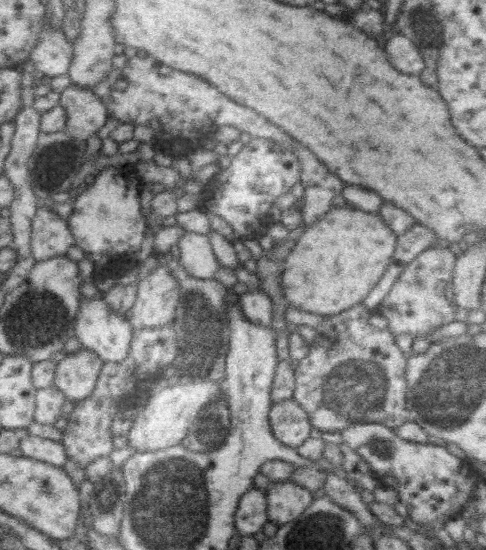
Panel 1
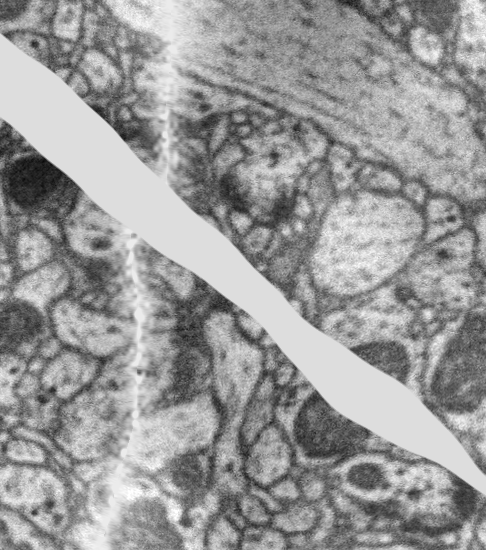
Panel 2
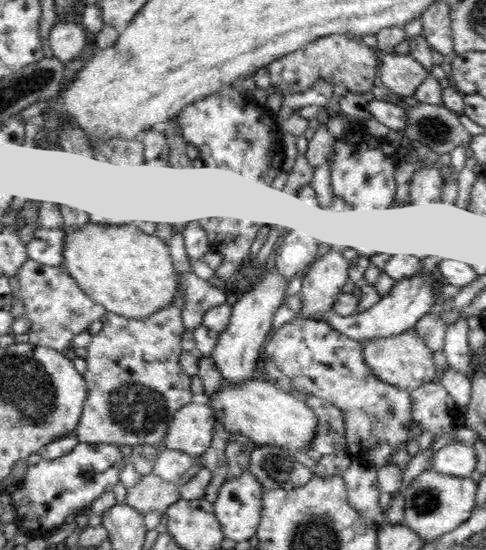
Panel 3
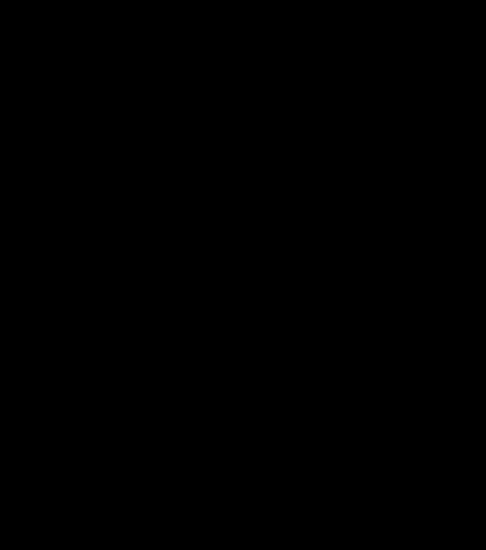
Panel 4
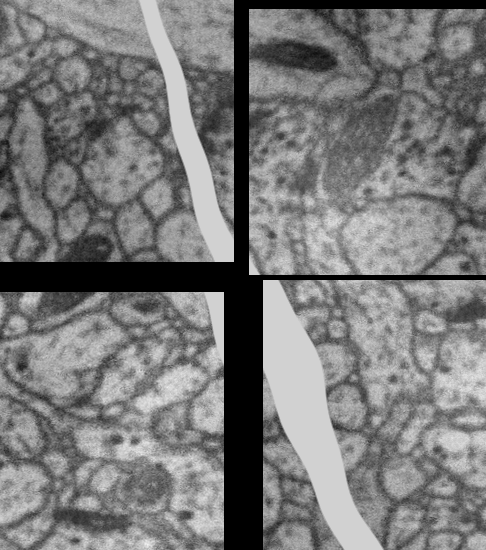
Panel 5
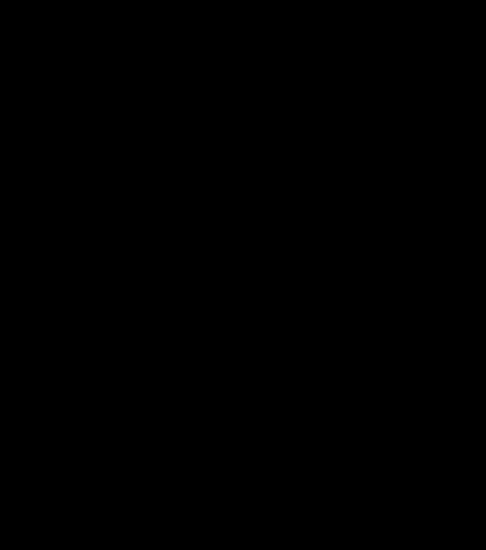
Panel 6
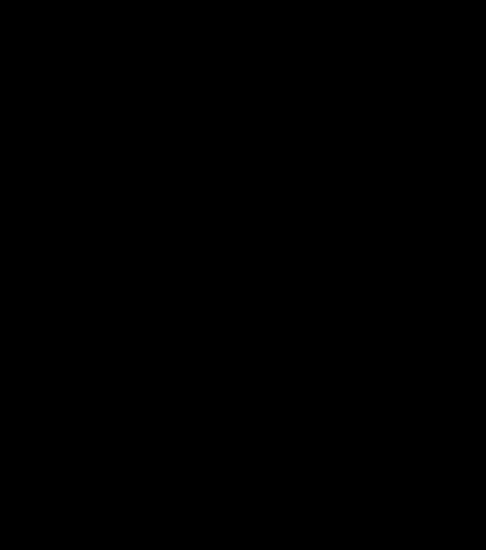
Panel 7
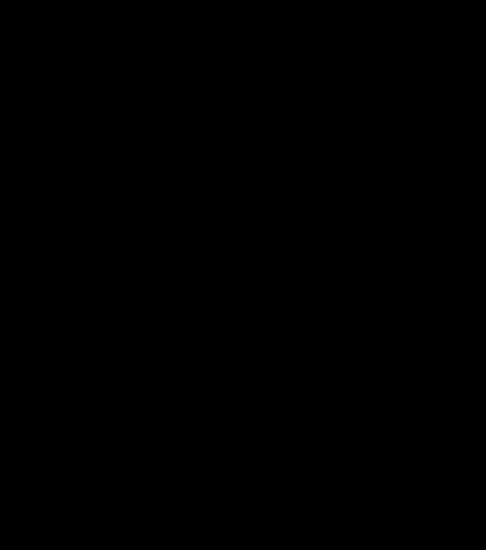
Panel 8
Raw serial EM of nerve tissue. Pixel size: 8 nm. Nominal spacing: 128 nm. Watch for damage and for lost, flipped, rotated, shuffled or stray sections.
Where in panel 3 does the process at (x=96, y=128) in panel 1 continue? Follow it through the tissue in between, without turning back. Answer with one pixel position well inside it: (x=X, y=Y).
(x=400, y=74)

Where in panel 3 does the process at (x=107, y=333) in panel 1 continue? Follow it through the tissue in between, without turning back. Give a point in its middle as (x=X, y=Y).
(x=408, y=303)

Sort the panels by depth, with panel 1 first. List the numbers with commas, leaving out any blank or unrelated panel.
1, 2, 3, 5

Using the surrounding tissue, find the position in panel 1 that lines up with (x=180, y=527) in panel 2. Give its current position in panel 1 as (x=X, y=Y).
(x=202, y=493)

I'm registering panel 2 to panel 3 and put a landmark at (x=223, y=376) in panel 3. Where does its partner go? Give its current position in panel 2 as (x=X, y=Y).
(x=245, y=384)

